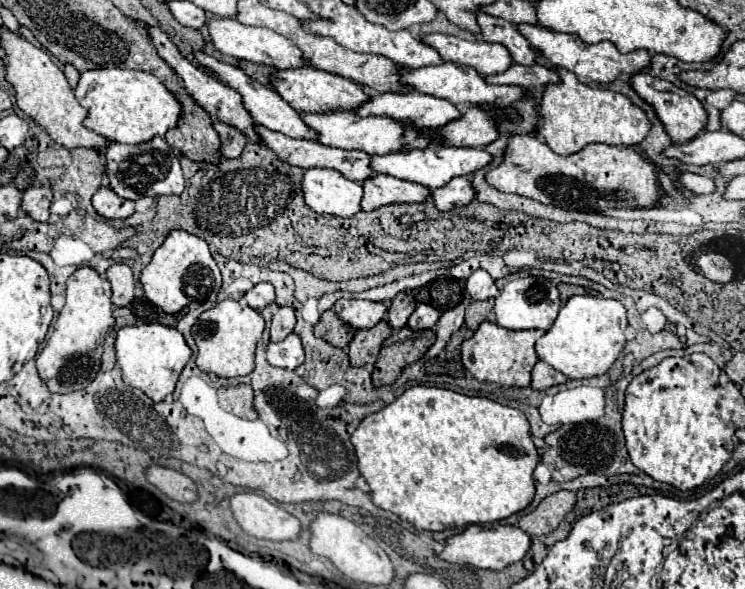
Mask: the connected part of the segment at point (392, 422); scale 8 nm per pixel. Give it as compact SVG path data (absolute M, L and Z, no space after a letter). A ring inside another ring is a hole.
M414 386L410 390L406 390L400 398L396 398L392 404L384 406L380 412L366 416L358 428L352 434L352 444L356 448L356 458L358 458L358 470L364 476L364 480L370 486L370 496L372 502L376 506L380 506L382 510L394 512L398 514L402 520L412 522L416 528L420 530L444 530L444 528L452 528L452 526L468 526L468 524L486 524L486 522L496 522L502 518L508 518L520 510L524 510L534 496L534 478L532 472L540 460L536 446L532 444L530 438L530 426L526 416L510 406L502 406L494 400L488 398L480 398L480 396L466 396L466 394L458 394L454 390L448 388L434 388L434 386Z

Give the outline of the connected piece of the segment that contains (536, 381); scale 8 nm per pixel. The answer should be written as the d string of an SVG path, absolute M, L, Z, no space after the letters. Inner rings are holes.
M540 360L540 362L536 362L536 366L532 370L532 384L530 384L530 388L534 388L534 390L546 390L550 386L564 384L566 380L568 378L562 372L554 370L550 364L546 364L546 362Z

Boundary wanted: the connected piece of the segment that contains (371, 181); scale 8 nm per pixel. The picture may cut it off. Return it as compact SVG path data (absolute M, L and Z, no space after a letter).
M374 174L368 178L368 182L362 182L364 186L364 198L362 208L364 210L376 210L380 206L388 204L404 204L404 202L428 202L432 198L432 190L426 186L420 186L416 182L404 182L400 178L392 178L386 174Z

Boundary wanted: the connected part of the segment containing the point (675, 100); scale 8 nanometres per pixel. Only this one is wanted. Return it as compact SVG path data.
M648 72L634 74L630 82L632 82L632 88L634 88L648 104L654 106L658 118L664 122L666 132L668 132L668 136L672 138L674 144L690 142L692 138L696 138L696 134L700 134L700 132L704 130L704 122L708 122L708 114L706 114L704 106L702 106L690 92L686 92L684 88L674 86L672 82L660 80L660 78L656 78L656 76L650 76Z

